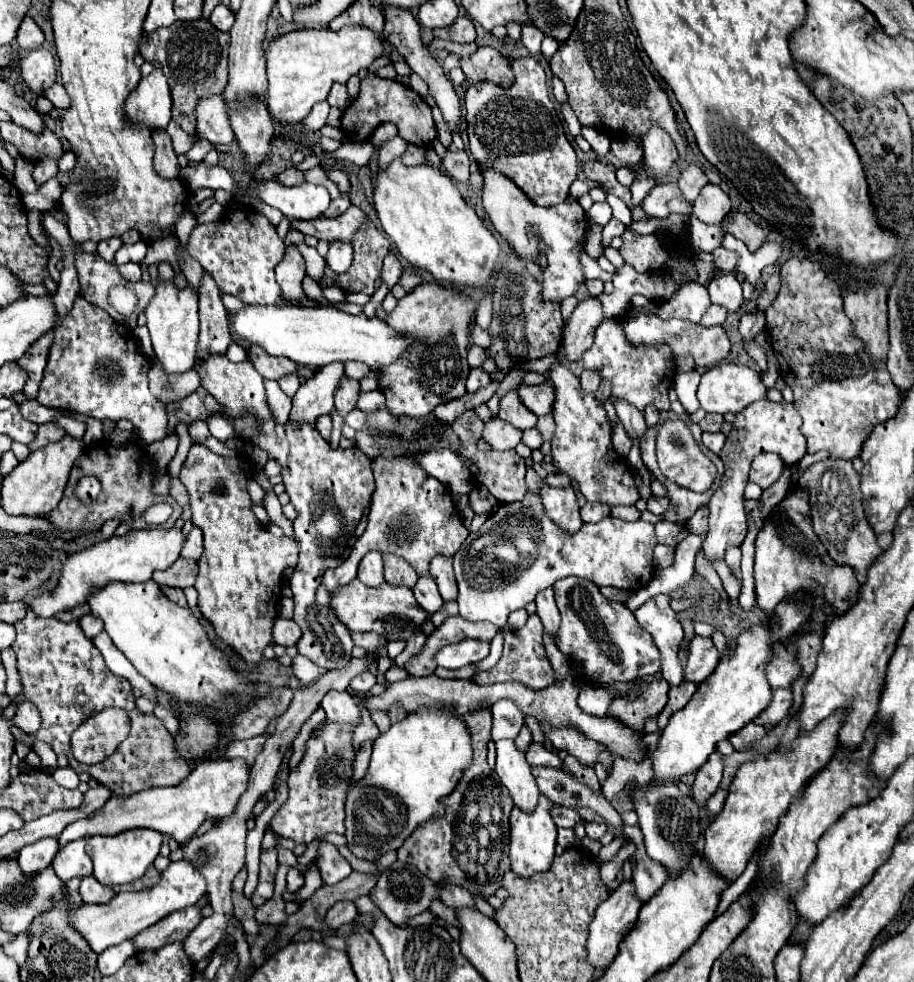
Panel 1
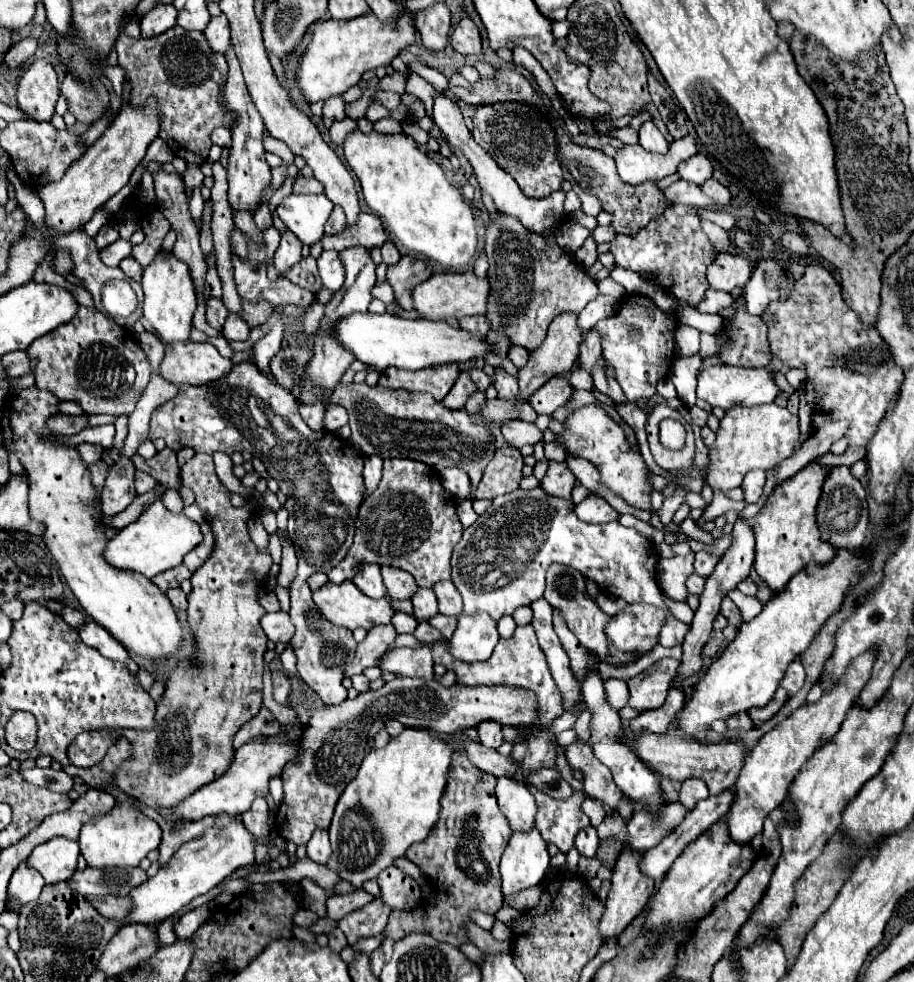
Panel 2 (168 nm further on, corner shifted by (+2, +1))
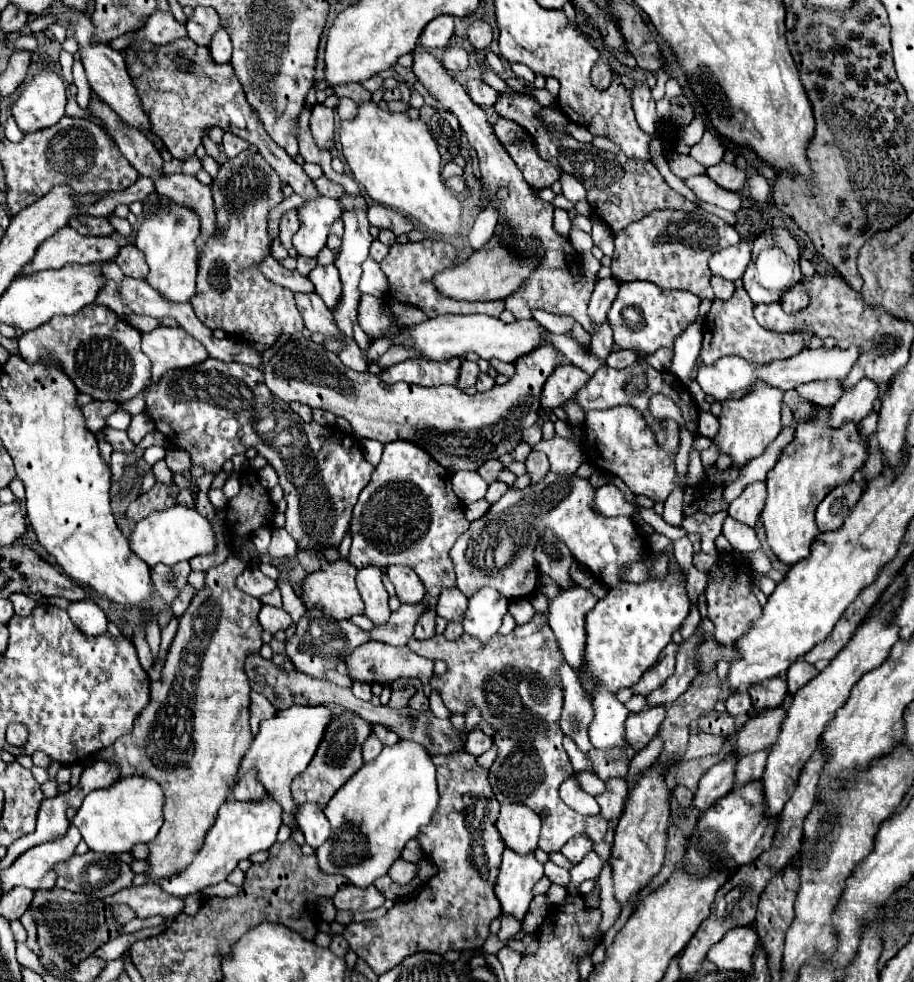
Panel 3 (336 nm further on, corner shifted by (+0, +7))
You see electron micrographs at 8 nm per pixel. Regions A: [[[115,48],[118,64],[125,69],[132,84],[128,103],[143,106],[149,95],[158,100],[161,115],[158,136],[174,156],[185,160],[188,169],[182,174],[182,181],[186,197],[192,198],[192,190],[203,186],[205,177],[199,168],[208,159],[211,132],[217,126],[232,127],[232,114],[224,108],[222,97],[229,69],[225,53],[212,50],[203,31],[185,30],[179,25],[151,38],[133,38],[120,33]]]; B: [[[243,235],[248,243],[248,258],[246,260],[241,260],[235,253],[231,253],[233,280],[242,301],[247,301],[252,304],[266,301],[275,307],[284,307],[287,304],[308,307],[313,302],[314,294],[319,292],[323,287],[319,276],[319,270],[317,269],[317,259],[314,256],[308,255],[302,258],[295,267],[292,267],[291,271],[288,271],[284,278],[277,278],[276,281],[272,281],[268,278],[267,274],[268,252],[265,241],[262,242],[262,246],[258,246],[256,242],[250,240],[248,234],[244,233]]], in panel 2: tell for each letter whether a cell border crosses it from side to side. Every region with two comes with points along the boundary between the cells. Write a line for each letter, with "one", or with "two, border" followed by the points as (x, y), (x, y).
A: one
B: two, border (284, 278), (308, 289), (313, 294)

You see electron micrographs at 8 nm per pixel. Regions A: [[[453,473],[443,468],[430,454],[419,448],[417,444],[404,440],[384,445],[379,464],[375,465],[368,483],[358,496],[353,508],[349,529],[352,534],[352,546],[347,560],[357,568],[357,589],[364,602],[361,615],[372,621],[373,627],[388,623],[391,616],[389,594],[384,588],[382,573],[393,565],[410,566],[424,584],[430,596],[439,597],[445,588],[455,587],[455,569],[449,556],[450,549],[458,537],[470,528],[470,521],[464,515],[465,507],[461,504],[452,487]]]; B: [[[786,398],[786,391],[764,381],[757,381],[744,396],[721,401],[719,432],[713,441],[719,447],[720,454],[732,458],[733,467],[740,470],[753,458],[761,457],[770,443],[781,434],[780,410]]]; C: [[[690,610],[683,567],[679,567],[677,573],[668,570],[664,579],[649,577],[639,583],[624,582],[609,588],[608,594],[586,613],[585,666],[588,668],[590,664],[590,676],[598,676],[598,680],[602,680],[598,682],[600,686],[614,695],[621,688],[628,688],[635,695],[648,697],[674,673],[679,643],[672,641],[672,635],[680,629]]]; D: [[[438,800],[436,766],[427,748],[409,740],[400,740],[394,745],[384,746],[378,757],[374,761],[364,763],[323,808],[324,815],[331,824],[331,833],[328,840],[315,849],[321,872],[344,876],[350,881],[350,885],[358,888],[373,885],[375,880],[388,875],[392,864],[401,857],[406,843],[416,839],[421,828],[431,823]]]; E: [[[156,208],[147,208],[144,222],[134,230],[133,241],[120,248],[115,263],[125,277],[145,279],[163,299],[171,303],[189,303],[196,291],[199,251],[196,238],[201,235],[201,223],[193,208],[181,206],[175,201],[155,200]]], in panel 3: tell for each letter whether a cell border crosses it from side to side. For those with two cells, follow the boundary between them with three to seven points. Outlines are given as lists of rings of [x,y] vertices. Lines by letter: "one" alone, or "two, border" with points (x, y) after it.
A: two, border (357, 569), (366, 565), (377, 565), (383, 570)
B: one
C: two, border (671, 641), (661, 650), (658, 659), (630, 688)
D: one
E: two, border (134, 245), (142, 252), (148, 267), (145, 279)

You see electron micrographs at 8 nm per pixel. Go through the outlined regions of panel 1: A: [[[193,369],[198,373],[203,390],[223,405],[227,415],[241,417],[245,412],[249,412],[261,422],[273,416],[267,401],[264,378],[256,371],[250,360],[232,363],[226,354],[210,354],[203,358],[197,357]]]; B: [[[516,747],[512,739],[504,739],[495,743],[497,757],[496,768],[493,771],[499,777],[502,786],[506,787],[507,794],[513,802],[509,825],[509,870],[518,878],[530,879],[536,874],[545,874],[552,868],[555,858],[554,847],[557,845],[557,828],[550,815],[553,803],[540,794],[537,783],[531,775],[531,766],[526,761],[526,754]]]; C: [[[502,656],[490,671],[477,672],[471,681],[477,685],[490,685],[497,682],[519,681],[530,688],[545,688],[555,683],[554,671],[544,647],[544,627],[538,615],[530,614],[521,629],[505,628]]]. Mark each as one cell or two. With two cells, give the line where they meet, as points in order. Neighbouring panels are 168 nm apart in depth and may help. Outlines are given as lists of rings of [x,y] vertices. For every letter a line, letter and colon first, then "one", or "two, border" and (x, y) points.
A: one
B: two, border (541, 794), (530, 813), (525, 813), (515, 805), (513, 806)
C: one

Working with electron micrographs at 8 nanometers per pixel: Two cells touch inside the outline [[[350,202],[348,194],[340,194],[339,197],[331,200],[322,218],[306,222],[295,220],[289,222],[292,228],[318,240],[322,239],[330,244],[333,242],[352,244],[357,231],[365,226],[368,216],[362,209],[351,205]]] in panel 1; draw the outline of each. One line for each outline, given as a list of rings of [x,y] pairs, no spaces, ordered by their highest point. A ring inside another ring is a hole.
[[[340,194],[339,197],[331,200],[328,209],[325,211],[325,217],[337,218],[338,215],[342,215],[351,206],[350,202],[348,194]]]
[[[356,205],[348,207],[346,212],[338,215],[337,218],[312,219],[311,221],[299,222],[290,220],[291,227],[301,231],[304,235],[310,235],[316,239],[322,239],[332,244],[342,242],[352,244],[357,231],[365,226],[368,216]]]

